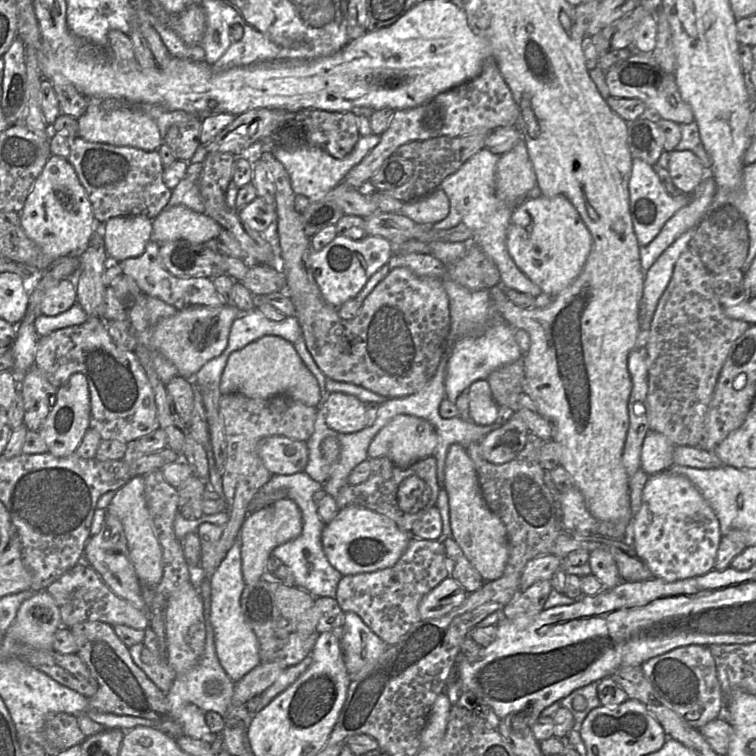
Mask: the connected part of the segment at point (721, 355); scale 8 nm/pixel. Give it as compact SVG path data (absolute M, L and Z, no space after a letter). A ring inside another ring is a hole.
M688 248L675 264L671 280L653 315L647 343L647 417L650 430L666 436L673 444L698 447L705 416L723 364L735 341L750 327L748 322L731 319L723 311L713 286L712 274Z

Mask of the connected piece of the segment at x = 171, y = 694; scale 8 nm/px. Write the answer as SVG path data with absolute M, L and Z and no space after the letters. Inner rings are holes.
M205 577L200 582L199 593L203 599L204 617L206 623L206 641L204 653L196 666L191 670L176 676L170 690L166 693L166 697L170 706L170 715L178 724L182 726L185 735L188 735L197 740L202 740L212 744L217 735L212 733L206 723L205 716L207 712L214 711L220 714L224 719L226 717L239 717L243 719L245 729L248 730L252 722L252 714L248 711L247 706L232 707L232 697L234 694L233 682L222 667L215 649L214 630L210 622L211 608L211 578ZM208 681L217 681L221 685L219 694L211 696L205 691L205 684Z

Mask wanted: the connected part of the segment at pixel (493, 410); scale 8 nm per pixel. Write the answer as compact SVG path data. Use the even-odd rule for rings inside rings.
M477 380L467 389L469 395L470 420L478 425L495 423L499 406L492 396L487 380Z

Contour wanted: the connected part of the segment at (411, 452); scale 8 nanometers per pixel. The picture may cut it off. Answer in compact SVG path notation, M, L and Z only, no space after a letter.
M400 414L393 417L374 436L368 447L368 457L387 457L396 466L407 468L425 457L433 456L437 444L437 433L428 421L416 416Z

